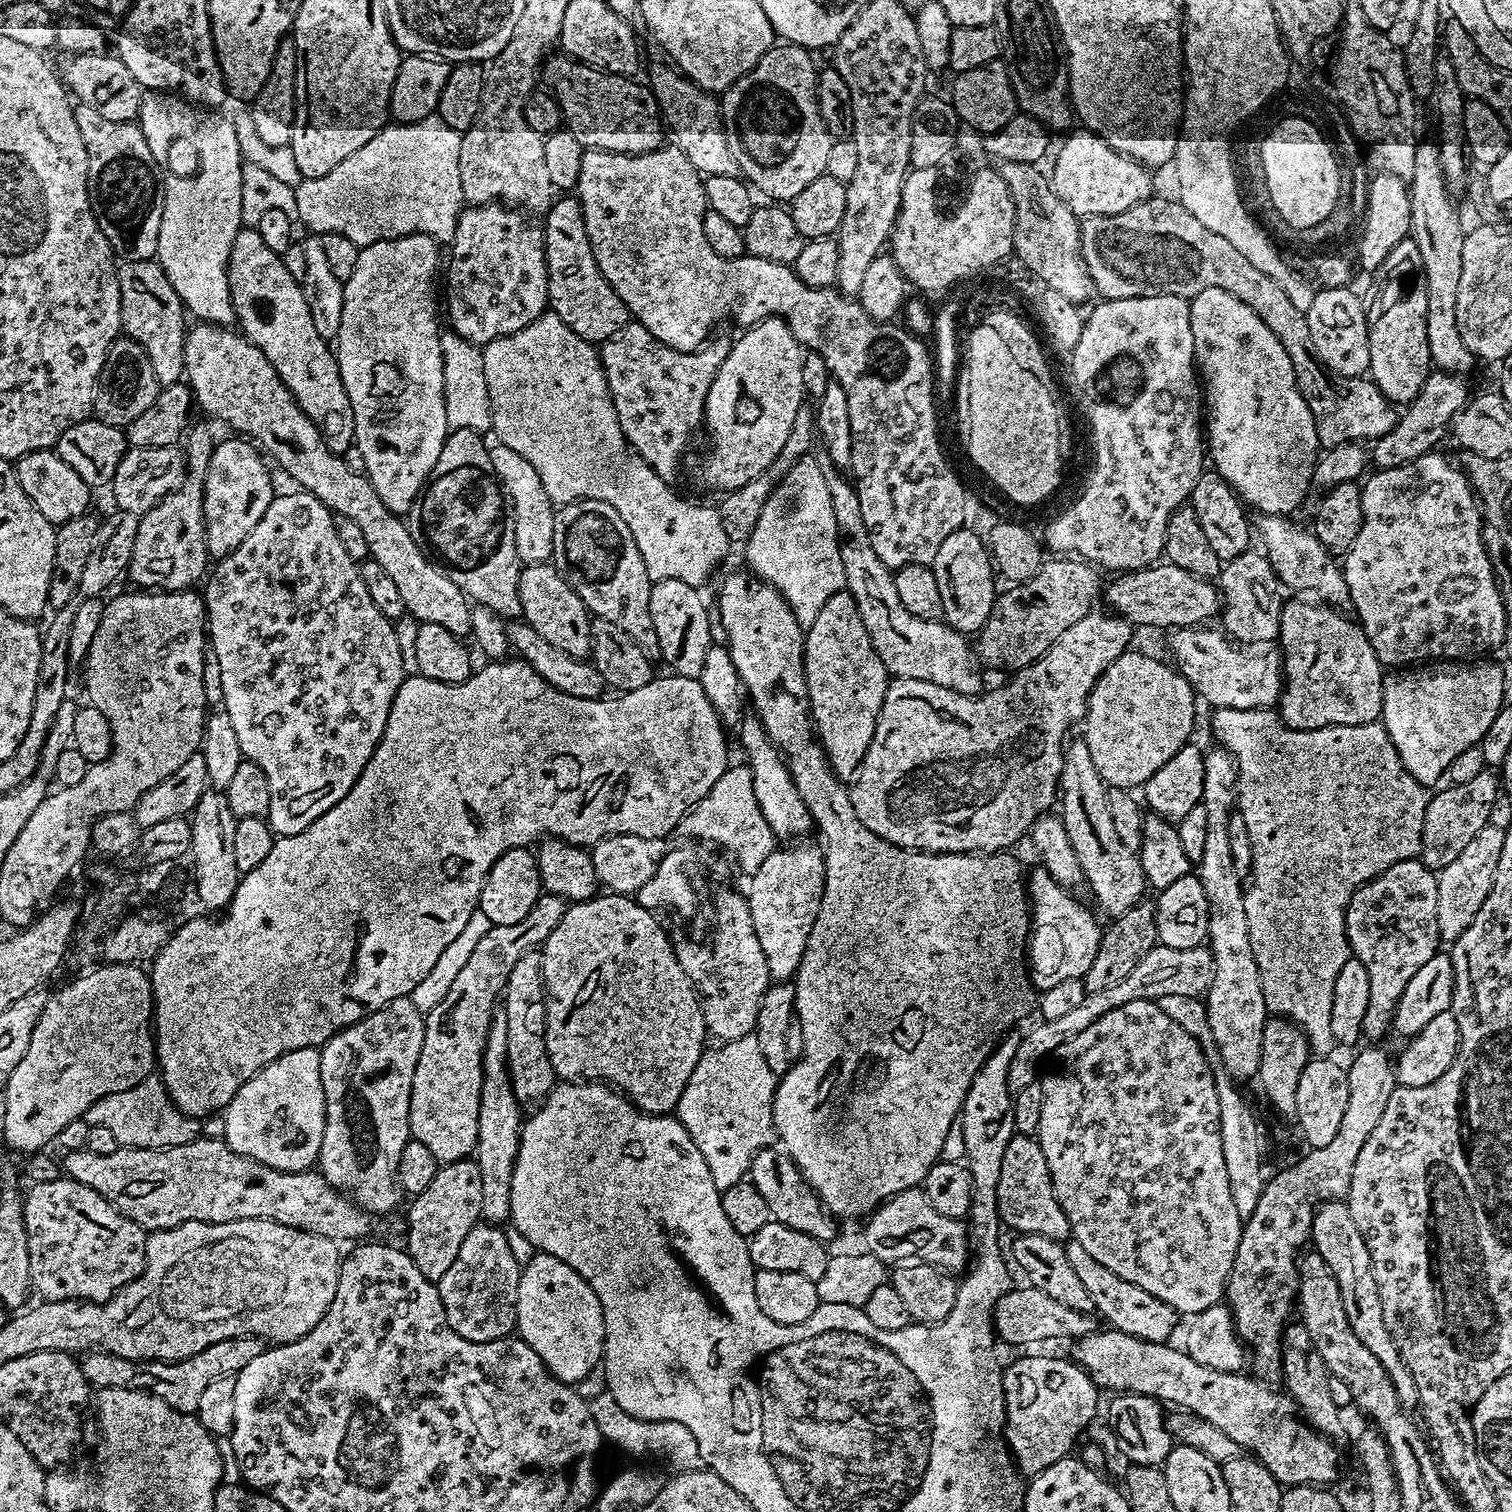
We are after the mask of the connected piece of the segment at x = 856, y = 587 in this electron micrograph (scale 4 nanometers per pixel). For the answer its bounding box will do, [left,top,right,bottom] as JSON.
[839,539,981,695]

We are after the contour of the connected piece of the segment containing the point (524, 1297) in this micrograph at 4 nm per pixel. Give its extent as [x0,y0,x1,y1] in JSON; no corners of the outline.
[516,1252,604,1386]

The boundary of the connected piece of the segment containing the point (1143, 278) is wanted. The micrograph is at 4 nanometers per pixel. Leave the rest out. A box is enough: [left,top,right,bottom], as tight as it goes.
[1079,198,1238,300]

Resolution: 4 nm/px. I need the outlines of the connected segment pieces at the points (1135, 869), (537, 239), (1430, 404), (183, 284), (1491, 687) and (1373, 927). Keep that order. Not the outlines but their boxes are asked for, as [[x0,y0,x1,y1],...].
[[1057,740,1148,912],[442,202,548,346],[1371,370,1469,469],[138,91,242,326],[1379,662,1505,780],[1342,858,1437,1003]]

